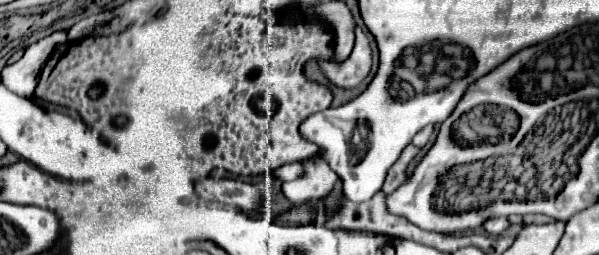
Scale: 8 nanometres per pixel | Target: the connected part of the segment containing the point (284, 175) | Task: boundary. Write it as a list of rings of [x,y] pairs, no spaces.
[[[294,162],[294,164],[284,164],[284,166],[276,168],[272,174],[274,174],[278,180],[282,180],[282,182],[286,182],[286,180],[296,180],[296,178],[304,176],[304,166],[298,164],[298,162]]]

